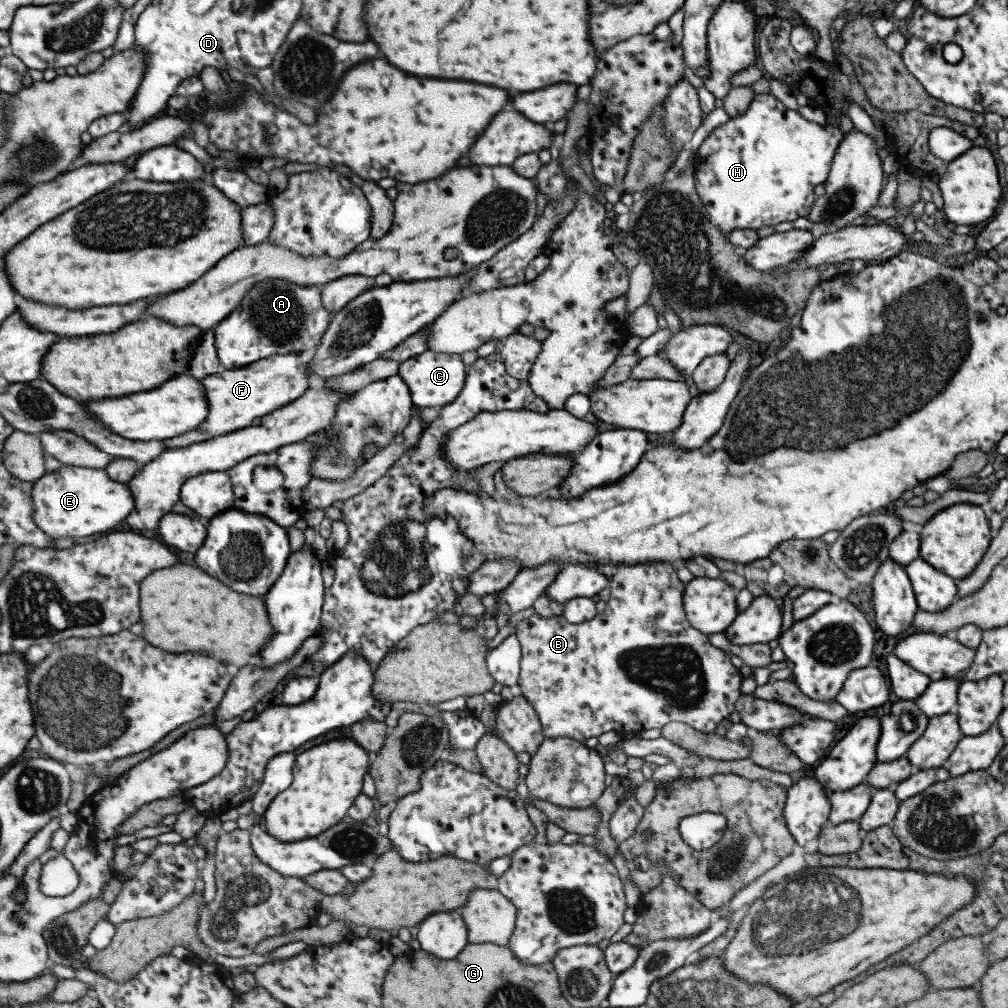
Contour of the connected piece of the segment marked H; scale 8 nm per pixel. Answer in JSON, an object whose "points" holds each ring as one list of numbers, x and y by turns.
{"points":[[756,93,742,114,714,128,695,152,696,193,706,209,705,215,725,234,742,228,757,230,763,226,776,226,805,216,812,209,814,188,830,176,834,154,844,136,846,134,835,125,826,123,821,126,802,117,798,111,787,109,770,93]]}

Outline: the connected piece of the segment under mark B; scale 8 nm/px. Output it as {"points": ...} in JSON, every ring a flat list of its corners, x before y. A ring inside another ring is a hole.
{"points":[[638,564,638,566,618,566,618,572,612,576,609,584,610,598,607,609,597,614,593,620,582,624,570,624,564,615,542,618,535,612,530,612,526,619,518,622,516,637,521,647,520,673,518,680,519,693,535,708,544,738,570,738,584,741,599,737,604,732,614,730,620,738,632,737,650,728,661,729,669,722,685,722,698,732,713,732,719,723,735,711,735,704,741,695,740,686,744,680,740,670,730,663,730,654,725,650,715,648,709,641,709,636,690,626,686,619,682,603,685,584,678,580,678,575,670,564]]}

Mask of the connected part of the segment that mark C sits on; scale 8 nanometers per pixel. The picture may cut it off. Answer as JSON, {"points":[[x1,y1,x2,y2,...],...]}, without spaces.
{"points":[[426,351,411,356,407,361,402,361,399,366,399,374,410,389,411,400,420,408,445,407,456,400,456,396,465,387,467,367,460,355]]}

